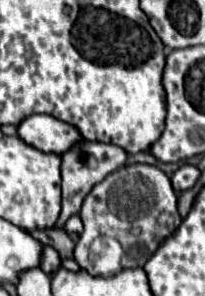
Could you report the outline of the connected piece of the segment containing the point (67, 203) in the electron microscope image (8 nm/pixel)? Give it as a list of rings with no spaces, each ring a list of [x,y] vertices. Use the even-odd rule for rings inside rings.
[[[82,139],[82,141],[78,141],[78,145],[72,145],[60,157],[62,157],[62,213],[60,213],[56,227],[64,227],[68,217],[76,215],[80,211],[84,197],[90,193],[90,189],[98,181],[102,181],[102,177],[106,177],[108,173],[112,173],[114,169],[118,169],[126,163],[126,151],[120,149],[118,145]]]

